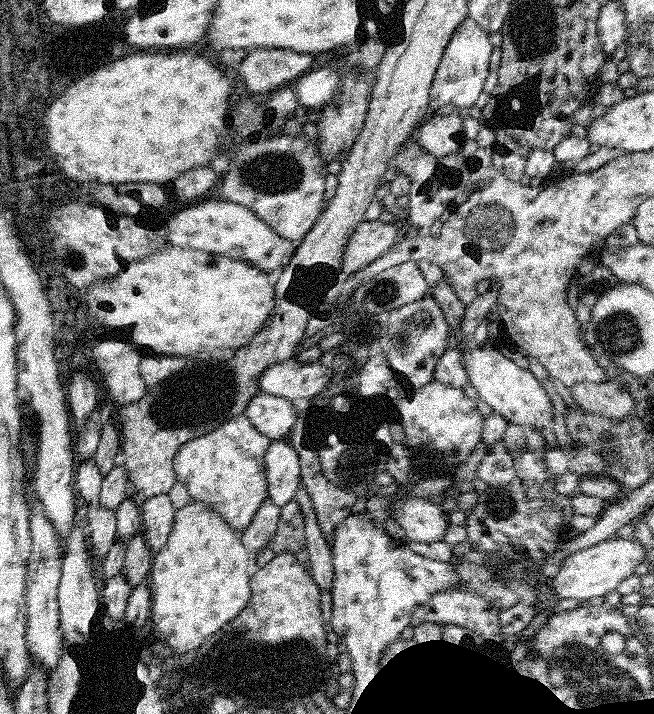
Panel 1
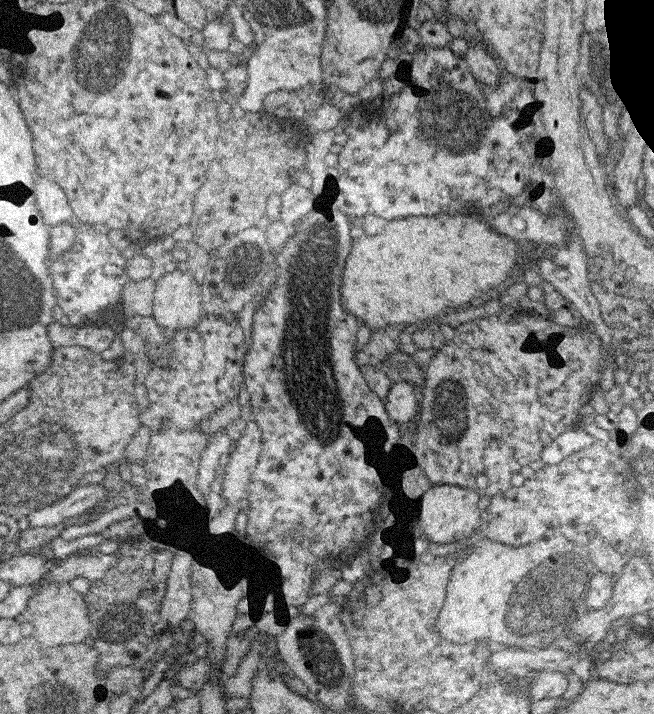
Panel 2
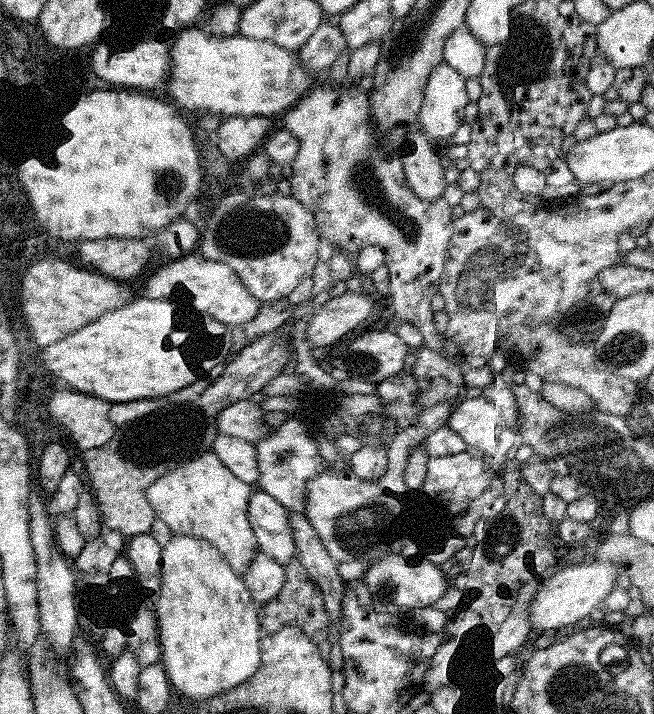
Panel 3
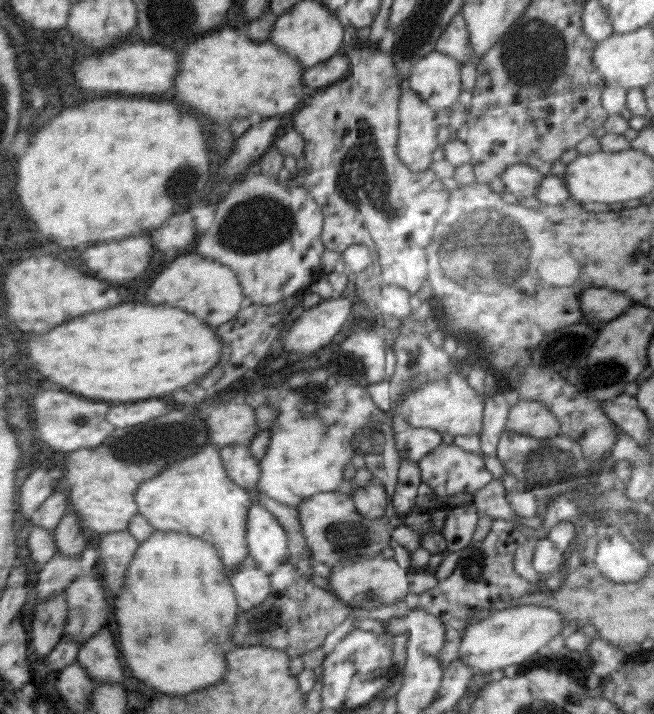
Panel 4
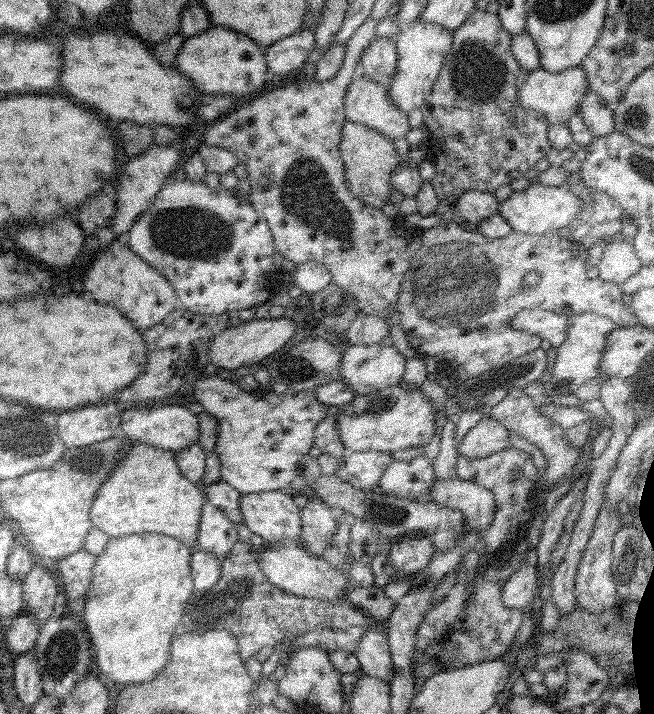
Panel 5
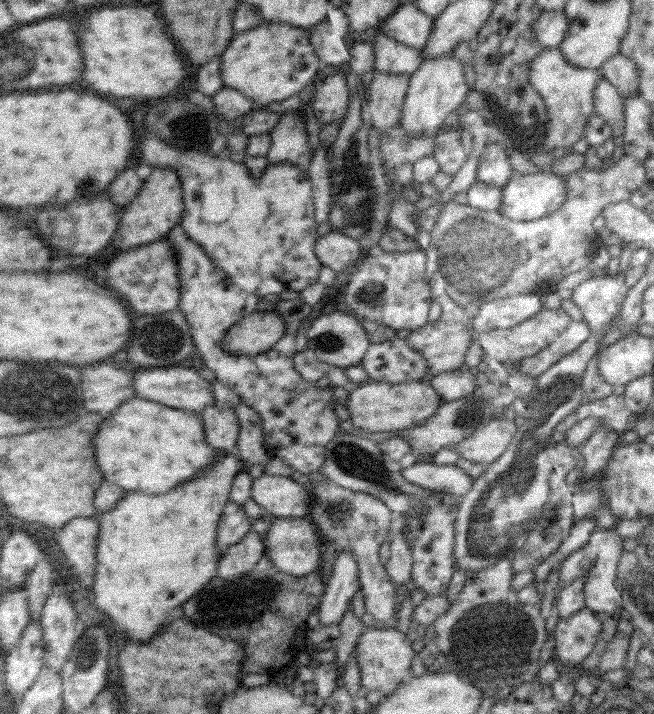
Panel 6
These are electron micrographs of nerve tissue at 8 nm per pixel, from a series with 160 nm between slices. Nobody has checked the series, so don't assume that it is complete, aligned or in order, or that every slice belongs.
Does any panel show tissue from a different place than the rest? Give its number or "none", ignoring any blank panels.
2

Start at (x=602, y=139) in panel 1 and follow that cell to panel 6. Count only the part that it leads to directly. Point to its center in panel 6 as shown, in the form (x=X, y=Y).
(x=526, y=197)

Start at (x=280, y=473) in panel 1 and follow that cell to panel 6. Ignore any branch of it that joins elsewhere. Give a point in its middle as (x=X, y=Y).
(x=234, y=525)

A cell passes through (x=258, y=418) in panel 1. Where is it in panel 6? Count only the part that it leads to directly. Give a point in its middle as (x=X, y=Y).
(x=222, y=425)

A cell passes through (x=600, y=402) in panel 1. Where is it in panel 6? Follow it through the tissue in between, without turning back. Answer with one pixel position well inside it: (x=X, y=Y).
(x=485, y=445)

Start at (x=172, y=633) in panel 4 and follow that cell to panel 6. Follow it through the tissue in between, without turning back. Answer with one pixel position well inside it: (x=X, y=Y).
(x=157, y=552)

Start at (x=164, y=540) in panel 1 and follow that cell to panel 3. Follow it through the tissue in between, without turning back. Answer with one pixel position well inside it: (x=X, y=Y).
(x=145, y=556)

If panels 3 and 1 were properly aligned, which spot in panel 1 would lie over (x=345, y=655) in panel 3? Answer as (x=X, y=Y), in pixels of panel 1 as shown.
(x=327, y=580)

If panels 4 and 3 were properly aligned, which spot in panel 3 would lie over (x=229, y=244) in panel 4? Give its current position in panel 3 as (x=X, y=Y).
(x=215, y=244)

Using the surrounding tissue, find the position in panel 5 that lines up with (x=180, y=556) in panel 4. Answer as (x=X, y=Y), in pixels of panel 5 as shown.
(x=148, y=563)

